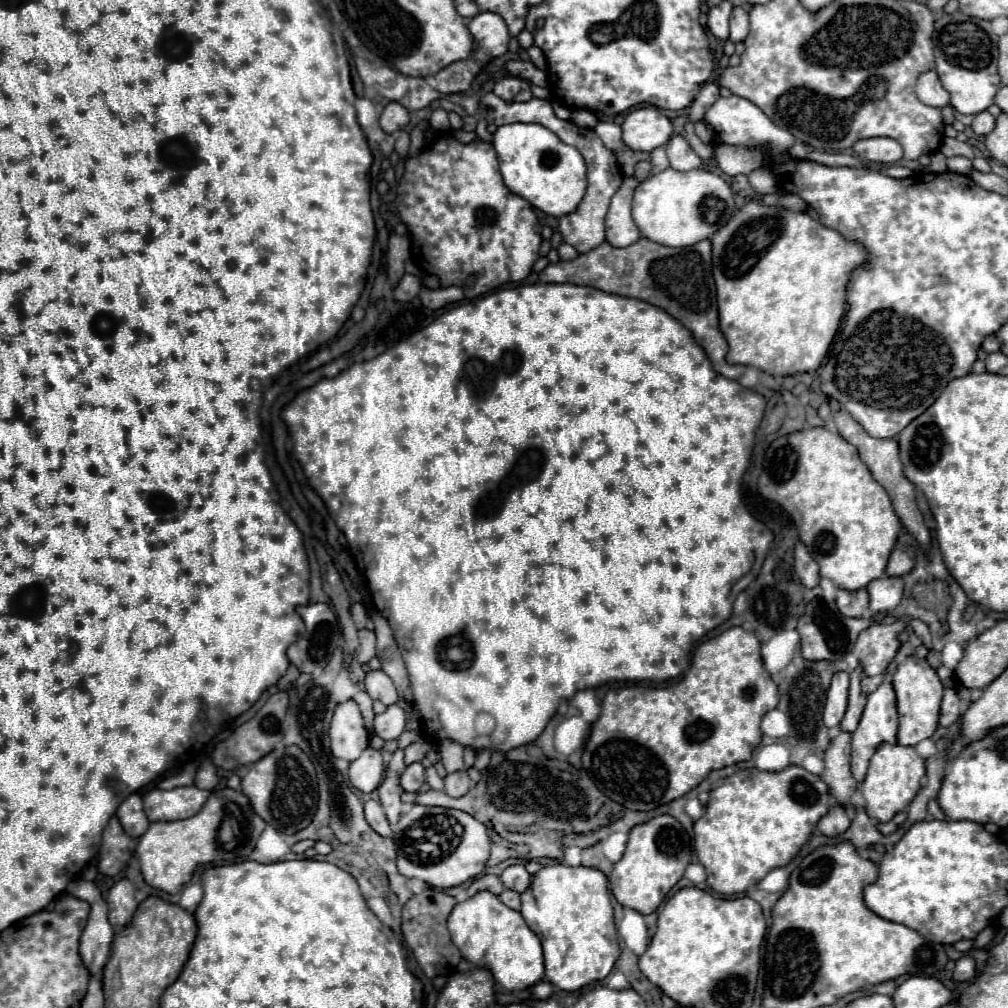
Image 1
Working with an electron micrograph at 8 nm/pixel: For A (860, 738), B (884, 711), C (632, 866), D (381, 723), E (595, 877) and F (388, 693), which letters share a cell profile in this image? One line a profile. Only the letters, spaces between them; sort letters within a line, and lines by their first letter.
A B
C
D
E
F

